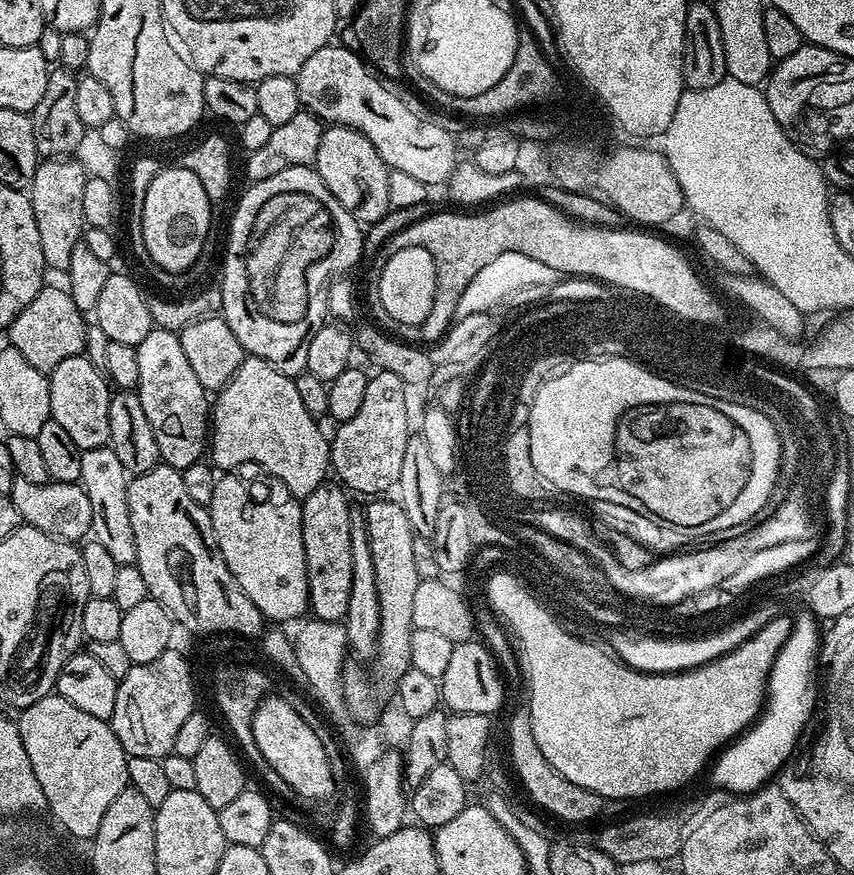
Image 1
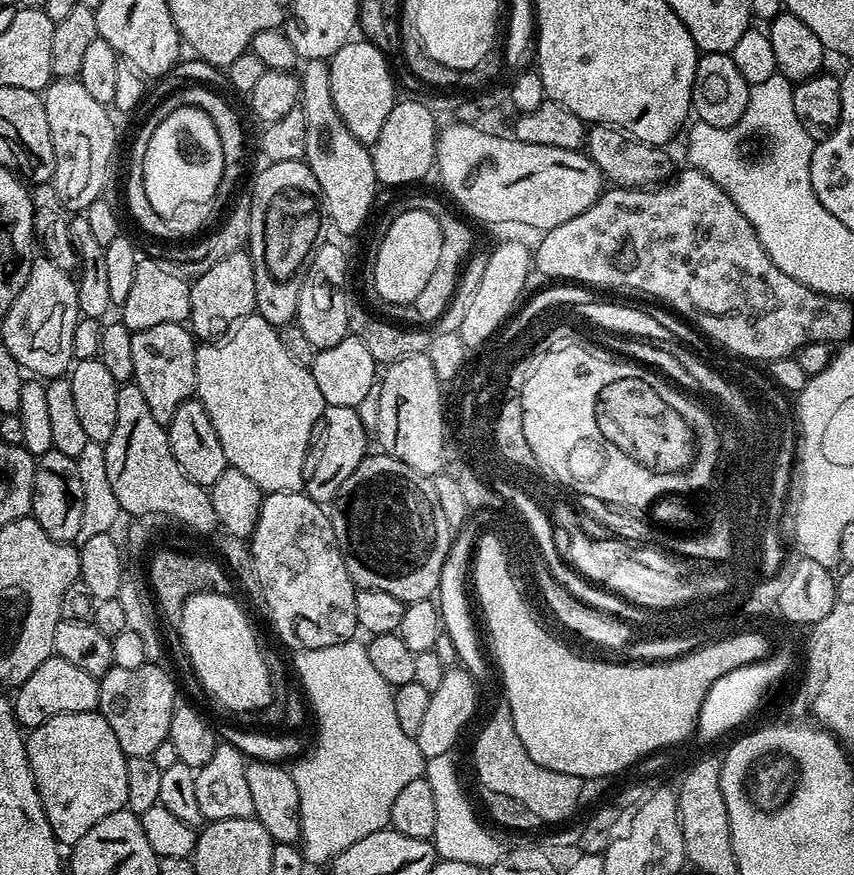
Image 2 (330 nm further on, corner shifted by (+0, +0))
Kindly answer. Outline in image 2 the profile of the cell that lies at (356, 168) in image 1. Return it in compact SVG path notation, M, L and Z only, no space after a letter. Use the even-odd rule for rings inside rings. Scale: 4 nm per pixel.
M353 38L342 45L328 61L330 94L334 98L334 106L346 124L346 130L350 130L358 142L369 146L378 138L386 117L398 99L388 60L389 57L369 40Z

